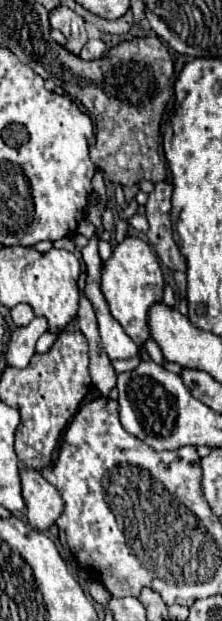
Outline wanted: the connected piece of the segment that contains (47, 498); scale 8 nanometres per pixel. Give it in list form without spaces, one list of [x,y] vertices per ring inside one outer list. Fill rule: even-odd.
[[[21,470],[25,516],[37,530],[49,530],[63,512],[63,498],[37,470]]]

